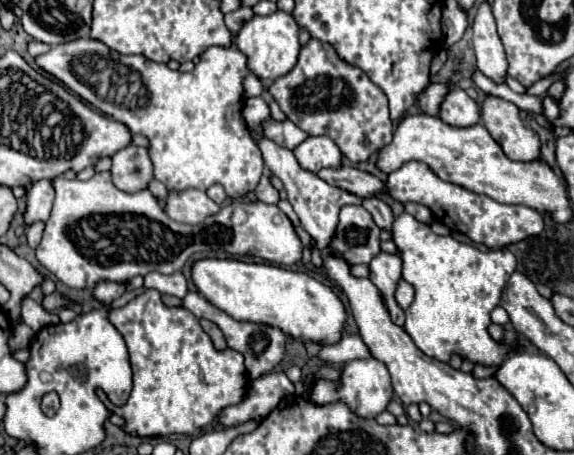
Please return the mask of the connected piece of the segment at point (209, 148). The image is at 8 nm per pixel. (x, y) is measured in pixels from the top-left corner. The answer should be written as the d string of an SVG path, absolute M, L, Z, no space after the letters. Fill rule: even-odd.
M93 39L69 41L51 47L49 53L35 59L41 69L57 77L67 89L77 93L83 101L91 103L101 113L129 127L131 133L141 133L149 139L149 157L155 167L155 179L163 181L167 189L209 189L211 185L223 185L231 199L243 199L249 191L255 191L263 173L263 159L259 147L249 135L249 129L241 117L243 107L243 79L249 75L247 57L237 47L209 47L193 71L171 71L165 63L155 63L143 55L121 55L107 45ZM105 61L105 75L93 71L93 63Z

